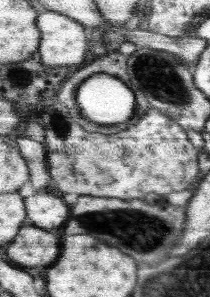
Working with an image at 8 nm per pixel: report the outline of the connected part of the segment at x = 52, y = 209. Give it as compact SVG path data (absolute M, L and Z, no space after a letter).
M37 191L36 194L24 199L24 206L27 213L27 221L35 223L41 229L57 229L67 217L69 217L69 207L61 199L57 199L54 191Z

